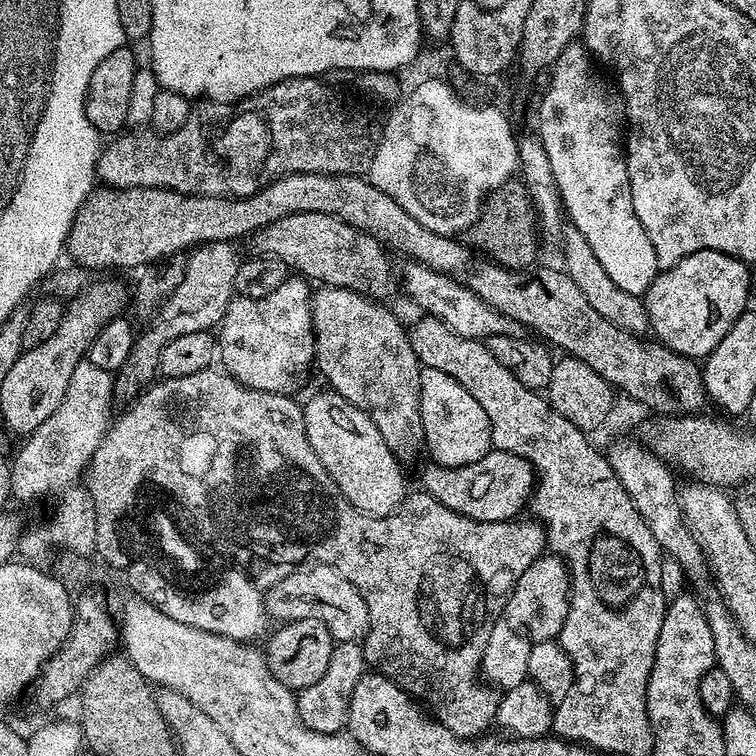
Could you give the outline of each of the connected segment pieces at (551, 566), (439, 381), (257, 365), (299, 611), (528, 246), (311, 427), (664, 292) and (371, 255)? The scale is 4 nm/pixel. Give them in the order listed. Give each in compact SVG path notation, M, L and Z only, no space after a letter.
M545 554L532 563L515 582L504 603L502 618L515 633L524 633L531 641L557 639L569 613L568 593L571 581L567 564L555 554Z
M421 367L420 370L420 413L422 414L422 430L424 431L423 447L432 455L432 464L441 468L461 468L478 462L487 452L493 451L492 427L490 418L486 418L486 410L478 406L478 401L462 386L462 382L454 382L450 374L442 374L442 370Z
M289 278L282 282L282 286L278 286L278 290L274 290L274 294L268 294L266 298L258 300L250 300L245 296L233 299L232 304L226 310L223 320L218 325L218 333L220 332L220 340L218 336L218 360L221 360L223 371L231 376L233 380L238 381L243 388L253 388L259 392L279 392L281 394L295 393L295 388L299 386L300 379L308 372L308 367L313 367L316 358L316 335L312 333L312 306L310 303L310 284L304 278Z
M313 564L299 568L294 574L282 578L272 588L267 589L269 613L277 616L277 621L318 618L330 630L333 641L360 642L368 632L368 611L362 594L338 570L325 564Z
M513 178L485 200L480 217L468 227L466 240L477 253L483 254L493 264L512 272L523 272L537 263L536 236L538 237L538 221L532 199L528 196L524 181Z
M323 390L303 405L306 434L314 454L330 474L341 494L359 512L374 516L389 516L404 503L404 472L397 453L382 438L378 426L364 409L346 402L337 392Z
M698 250L682 258L682 262L657 272L654 282L642 297L651 335L656 335L653 337L659 343L666 345L679 356L708 357L714 346L718 346L718 342L726 338L730 326L734 326L736 319L749 307L748 287L751 286L752 280L748 277L748 268L745 261L730 254L722 254L718 250Z
M290 214L286 218L278 218L278 222L270 222L270 226L260 229L251 237L250 243L256 247L257 253L273 256L282 261L293 273L307 278L320 286L329 288L349 288L361 294L367 294L377 302L387 301L387 296L398 288L398 276L388 272L388 256L383 244L379 244L372 236L357 232L346 222L336 219L330 214Z

